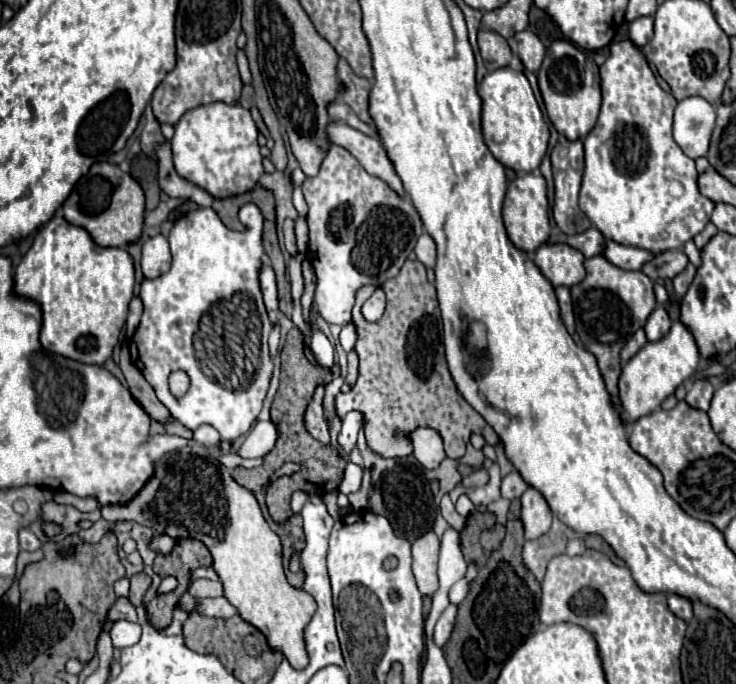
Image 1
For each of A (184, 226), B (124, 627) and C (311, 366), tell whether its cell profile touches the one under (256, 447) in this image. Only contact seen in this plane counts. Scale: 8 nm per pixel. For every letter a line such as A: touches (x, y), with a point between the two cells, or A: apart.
A: touches (250, 429)
B: apart
C: touches (277, 437)

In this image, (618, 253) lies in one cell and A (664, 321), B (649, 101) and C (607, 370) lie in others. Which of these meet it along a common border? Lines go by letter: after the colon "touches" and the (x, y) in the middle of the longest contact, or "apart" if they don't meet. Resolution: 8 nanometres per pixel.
A: apart
B: touches (632, 246)
C: touches (620, 266)

